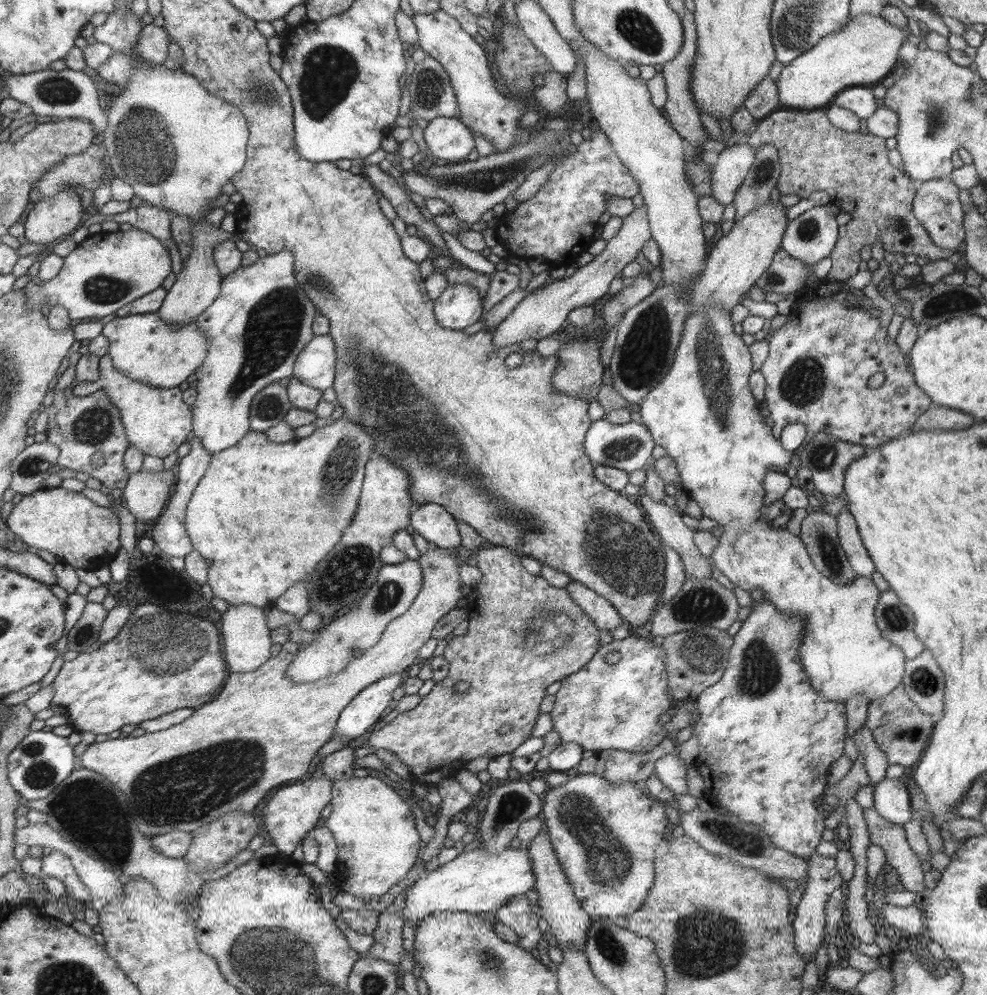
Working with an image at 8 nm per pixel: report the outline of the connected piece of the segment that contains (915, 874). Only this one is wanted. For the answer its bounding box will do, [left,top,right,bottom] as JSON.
[863,807,924,893]

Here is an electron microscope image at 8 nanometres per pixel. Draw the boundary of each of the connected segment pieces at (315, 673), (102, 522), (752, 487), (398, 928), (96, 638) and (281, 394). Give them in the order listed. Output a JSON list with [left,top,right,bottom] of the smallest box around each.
[[288,560,424,682],[7,486,123,571],[639,304,907,703],[364,889,407,969],[67,601,111,652],[252,383,292,432]]

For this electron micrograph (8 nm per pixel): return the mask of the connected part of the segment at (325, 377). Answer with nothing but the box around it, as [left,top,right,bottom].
[293,334,337,390]

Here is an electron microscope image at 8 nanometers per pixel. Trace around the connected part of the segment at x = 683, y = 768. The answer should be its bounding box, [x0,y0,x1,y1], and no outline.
[654,751,688,794]

